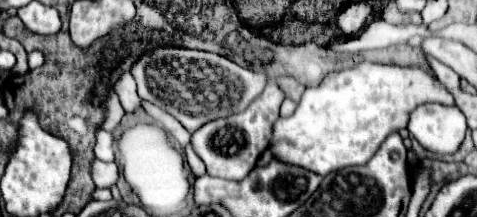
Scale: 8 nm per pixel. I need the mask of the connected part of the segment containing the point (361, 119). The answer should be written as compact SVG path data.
M360 62L358 66L342 72L330 72L318 86L308 88L296 108L296 112L288 118L278 118L274 124L274 134L270 142L272 154L290 164L300 164L306 170L312 170L320 176L326 176L328 172L340 170L344 166L354 164L366 164L374 152L380 148L380 144L394 132L400 132L408 126L410 112L426 102L440 102L440 104L454 104L452 94L438 82L436 76L430 72L410 66L386 66L386 64L372 64L372 62Z

